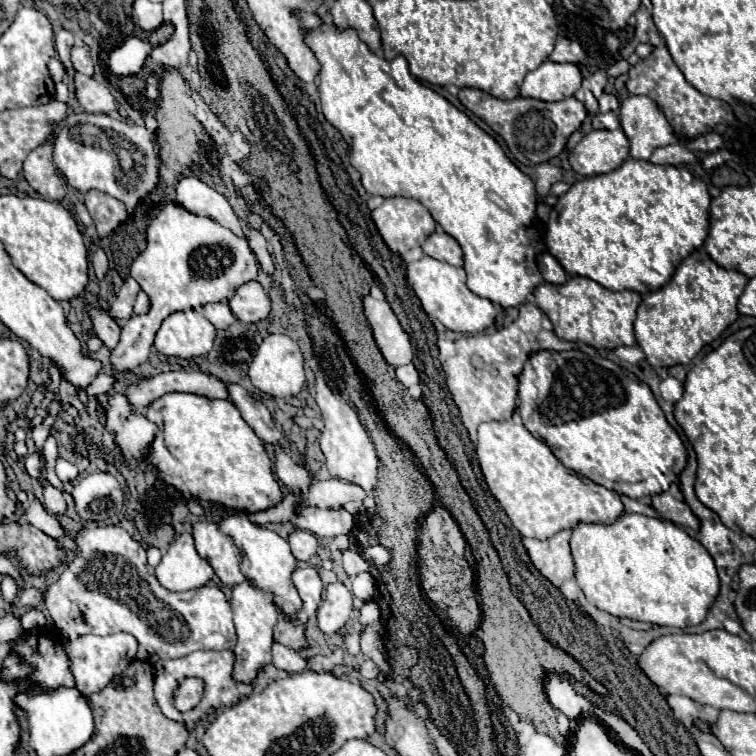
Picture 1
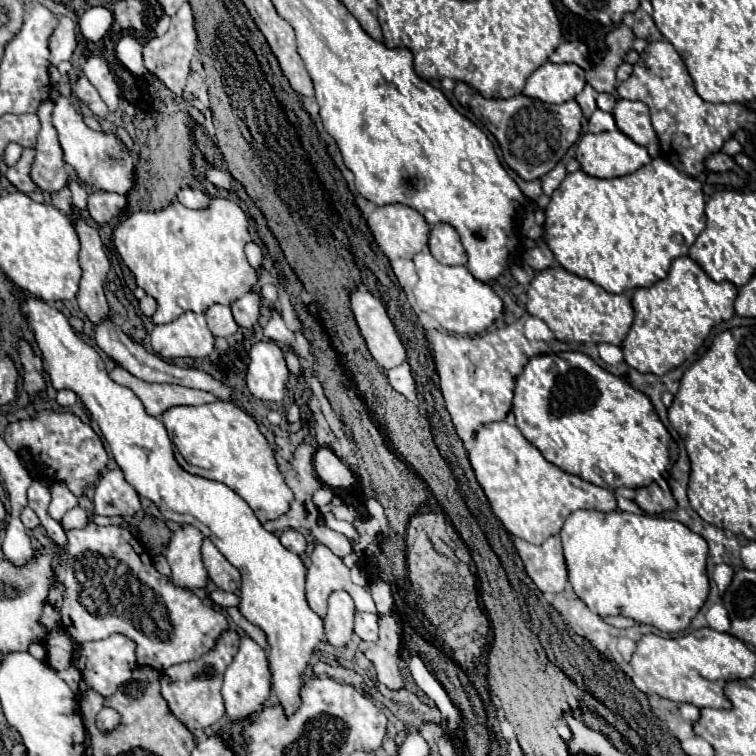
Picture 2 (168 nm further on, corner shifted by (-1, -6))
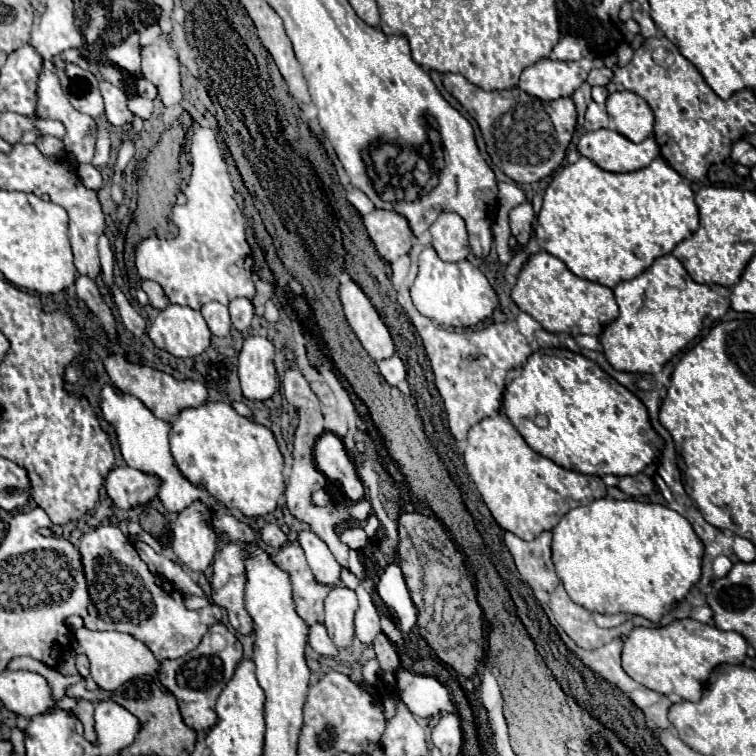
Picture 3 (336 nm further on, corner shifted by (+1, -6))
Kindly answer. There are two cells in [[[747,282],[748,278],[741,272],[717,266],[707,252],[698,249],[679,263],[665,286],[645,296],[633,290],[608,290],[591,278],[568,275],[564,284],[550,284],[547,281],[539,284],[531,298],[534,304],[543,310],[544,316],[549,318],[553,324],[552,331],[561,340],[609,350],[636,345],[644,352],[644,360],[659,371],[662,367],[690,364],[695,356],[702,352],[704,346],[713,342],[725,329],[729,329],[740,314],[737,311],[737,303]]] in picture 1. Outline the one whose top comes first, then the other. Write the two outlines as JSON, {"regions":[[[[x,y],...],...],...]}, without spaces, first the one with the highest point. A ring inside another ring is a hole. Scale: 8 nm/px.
{"regions":[[[[703,249],[691,252],[675,268],[665,286],[642,296],[634,336],[636,347],[644,352],[644,360],[657,371],[662,367],[690,364],[704,346],[737,320],[740,314],[737,303],[747,282],[748,278],[741,272],[717,266]]],[[[568,275],[564,284],[550,284],[547,281],[539,284],[531,298],[549,318],[553,324],[552,331],[561,340],[609,350],[636,345],[634,322],[642,295],[633,290],[608,290],[591,278]]]]}

